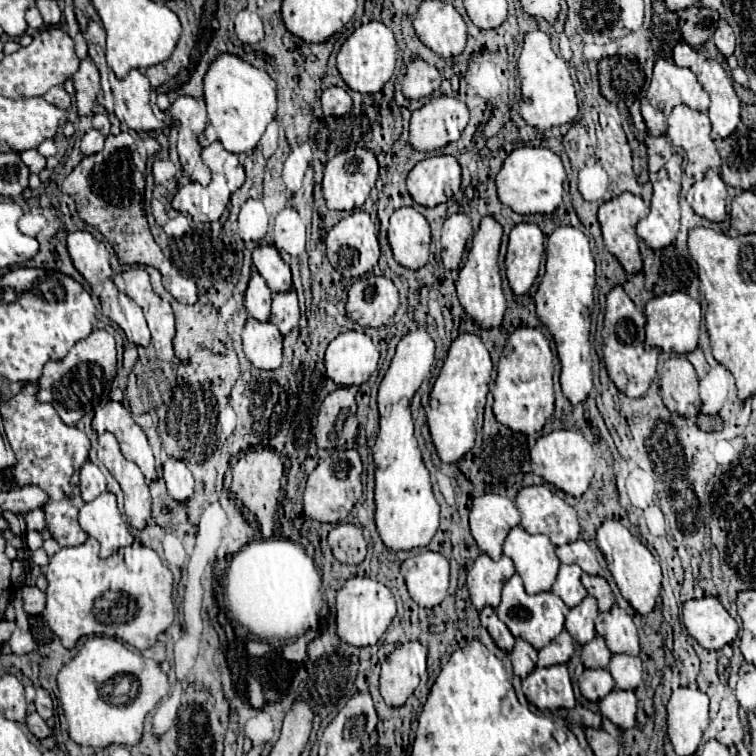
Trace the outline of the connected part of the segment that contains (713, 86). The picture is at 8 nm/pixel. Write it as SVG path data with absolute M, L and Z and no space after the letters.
M682 42L682 44L678 44L674 48L674 62L678 66L690 68L698 76L698 82L702 84L702 88L710 94L708 116L710 116L710 122L712 122L712 136L714 138L728 138L736 130L736 126L740 124L740 98L736 96L732 80L726 76L724 68L716 60L706 58L702 52L698 52L692 46L688 46L686 42Z

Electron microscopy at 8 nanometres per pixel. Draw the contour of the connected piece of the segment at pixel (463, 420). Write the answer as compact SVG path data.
M460 334L448 350L442 372L436 378L426 406L426 422L432 444L436 446L436 454L442 462L458 462L474 446L476 434L482 430L482 412L488 396L490 372L492 360L482 340L476 334Z

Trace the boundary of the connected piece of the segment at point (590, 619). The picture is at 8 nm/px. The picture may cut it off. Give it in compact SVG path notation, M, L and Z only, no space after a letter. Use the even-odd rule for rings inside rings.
M586 596L578 606L570 608L566 614L566 630L578 644L590 642L596 632L594 632L594 620L598 616L598 606L594 598Z

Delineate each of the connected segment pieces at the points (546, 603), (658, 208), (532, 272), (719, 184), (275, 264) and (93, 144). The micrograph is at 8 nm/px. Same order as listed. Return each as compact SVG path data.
M514 574L502 588L502 602L496 608L498 618L502 618L502 622L508 626L508 630L514 634L514 638L522 638L526 642L530 642L536 650L540 650L542 646L550 644L564 628L565 614L568 610L564 602L554 596L552 592L540 592L540 594L526 594L522 580L518 574Z
M674 154L672 160L668 160L664 164L664 168L660 168L658 172L658 180L654 182L654 196L652 196L652 206L650 206L650 214L640 220L636 224L636 234L652 248L666 248L676 240L676 234L680 227L680 192L681 192L681 178L683 176L683 157L680 154Z
M520 222L512 228L506 252L506 278L514 294L526 294L540 268L544 254L544 234L536 224Z
M708 170L702 180L692 184L688 200L698 216L714 222L726 218L726 184L716 170Z
M262 246L252 252L252 260L260 276L266 280L270 286L272 294L286 292L292 288L292 278L290 278L290 266L282 260L280 252L272 246Z
M88 130L84 136L82 136L82 142L80 142L80 148L82 148L82 154L88 156L88 154L96 154L98 150L102 150L104 146L104 136L98 132L98 130Z

